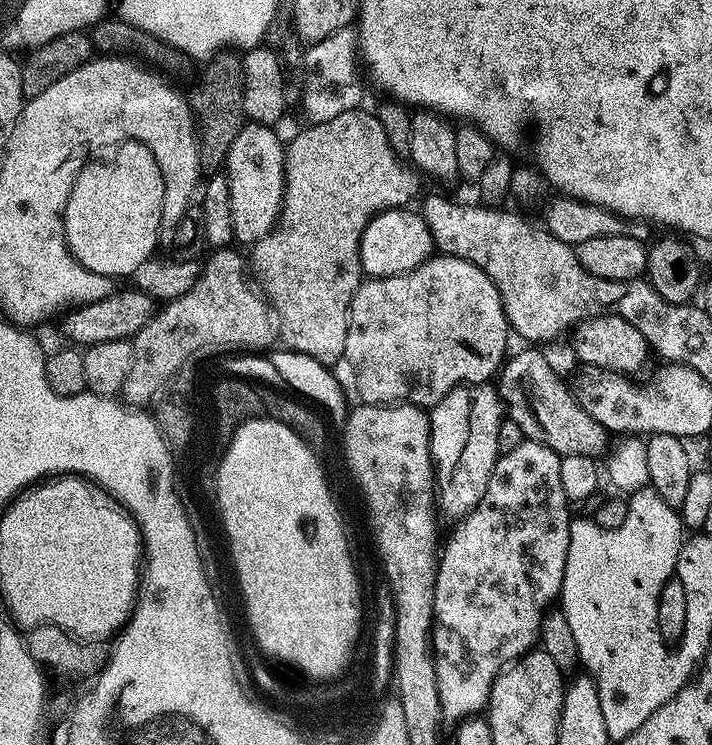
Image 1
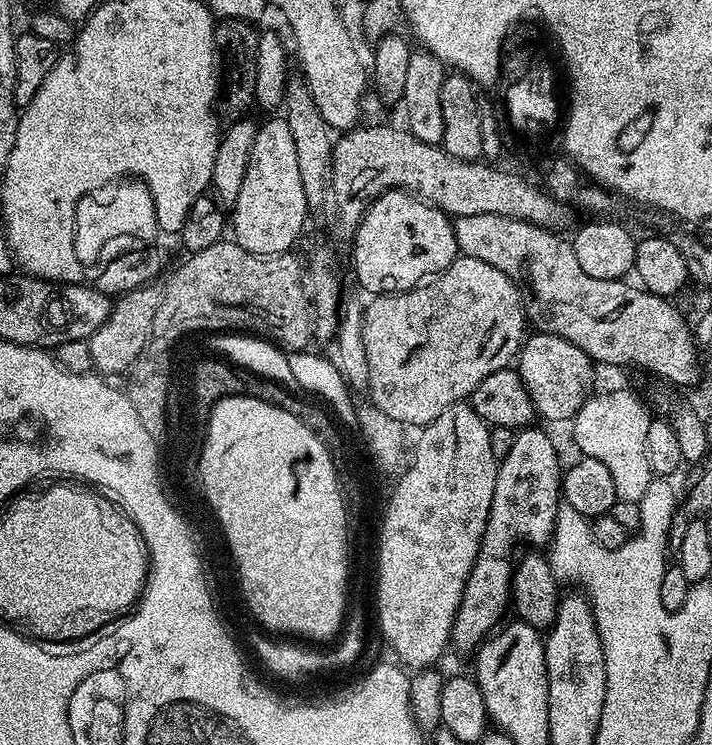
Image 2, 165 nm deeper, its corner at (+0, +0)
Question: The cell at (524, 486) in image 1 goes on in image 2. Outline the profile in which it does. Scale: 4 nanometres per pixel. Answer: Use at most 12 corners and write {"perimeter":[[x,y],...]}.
{"perimeter":[[521,429],[496,469],[453,649],[475,653],[505,619],[512,551],[552,539],[555,442]]}

